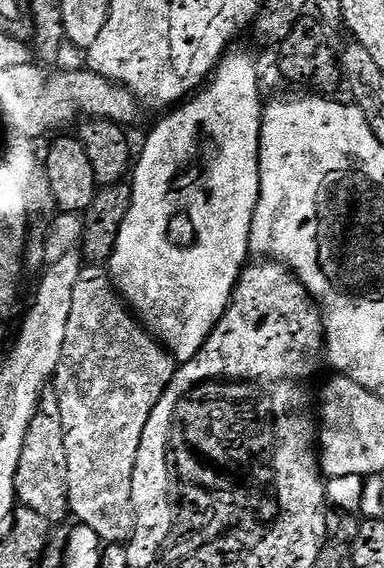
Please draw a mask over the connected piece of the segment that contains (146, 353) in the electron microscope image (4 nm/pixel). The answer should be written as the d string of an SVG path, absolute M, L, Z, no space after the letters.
M101 266L82 267L79 282L75 282L75 294L71 298L71 314L67 318L67 338L63 338L63 354L59 358L59 366L55 377L57 384L57 401L55 407L57 415L61 417L63 438L65 439L65 453L67 454L67 482L69 483L69 511L78 516L84 527L90 528L103 542L121 544L128 541L133 531L133 503L131 502L131 478L135 470L135 458L139 454L139 442L143 438L143 430L147 426L147 418L151 418L151 410L159 402L159 398L167 390L175 371L175 361L135 319L132 311L121 299L113 286L113 279L108 271Z

